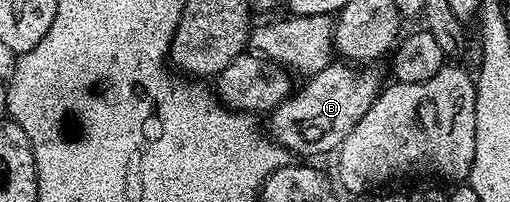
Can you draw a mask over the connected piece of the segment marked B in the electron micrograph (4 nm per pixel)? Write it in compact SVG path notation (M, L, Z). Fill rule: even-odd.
M332 62L325 66L315 76L306 77L304 88L296 87L287 99L282 100L277 105L275 111L270 113L271 128L269 135L278 147L286 150L288 153L296 152L296 157L307 158L303 156L323 156L326 152L334 153L349 138L349 130L365 118L365 110L373 106L375 99L379 97L381 89L384 87L385 79L378 72L375 66L352 66L347 62Z

